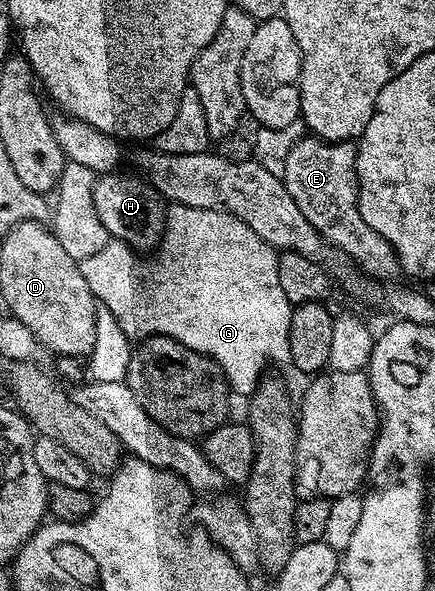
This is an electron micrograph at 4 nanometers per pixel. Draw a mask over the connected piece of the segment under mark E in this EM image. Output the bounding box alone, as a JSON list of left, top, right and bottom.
[281,135,400,283]

